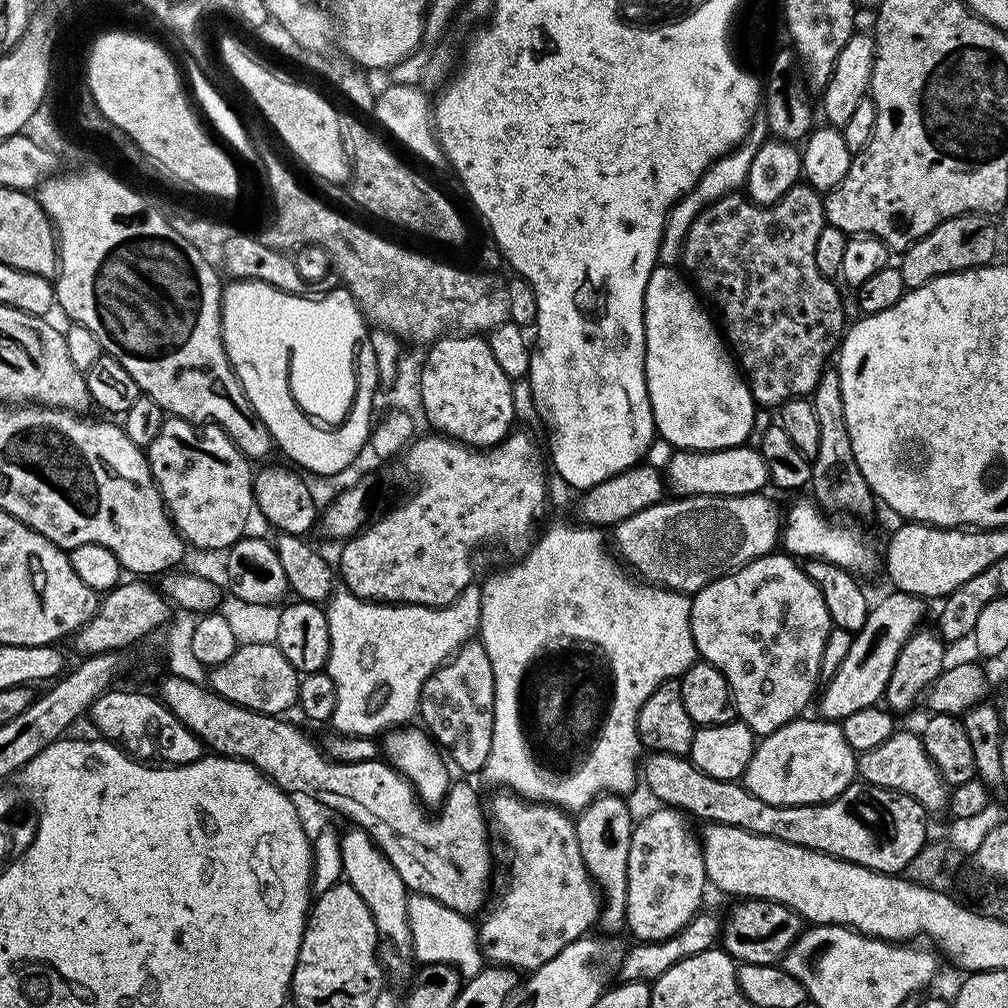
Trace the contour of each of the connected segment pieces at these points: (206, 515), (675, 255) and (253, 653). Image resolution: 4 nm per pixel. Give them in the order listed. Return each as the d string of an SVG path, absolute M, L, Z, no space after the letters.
M165 419L157 437L146 447L146 455L164 507L191 547L227 550L249 531L248 519L254 516L254 468L218 425Z
M761 108L756 112L756 116L752 120L751 130L748 132L748 136L744 142L734 151L724 155L722 159L718 159L715 163L711 164L707 168L706 174L702 176L695 187L668 212L667 225L664 228L663 241L660 244L659 261L663 265L674 266L679 263L683 253L685 234L688 232L690 225L693 224L694 218L704 209L705 205L712 204L724 196L733 195L747 183L750 163L754 162L755 155L764 144L764 141L767 140L769 134L768 116Z
M276 644L239 645L234 655L209 673L213 692L228 701L268 715L283 715L298 703L300 674Z

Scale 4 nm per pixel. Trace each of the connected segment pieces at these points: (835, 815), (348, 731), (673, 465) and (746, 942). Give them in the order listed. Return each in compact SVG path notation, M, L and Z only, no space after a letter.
M648 752L642 760L642 784L648 787L649 794L656 802L670 808L678 808L689 817L697 816L708 824L725 824L738 830L746 830L750 834L778 838L782 842L809 848L839 860L849 860L851 864L866 866L875 872L903 873L907 864L914 860L915 855L930 840L930 816L917 800L901 792L889 792L886 788L865 786L860 782L853 782L839 797L821 804L771 805L756 798L750 790L744 788L743 783L710 778L710 774L695 768L688 756Z
M476 586L462 590L460 597L458 597L453 604L446 605L445 608L427 608L426 606L418 606L417 604L378 604L374 600L358 598L353 592L347 590L333 591L326 604L328 629L330 630L330 654L328 655L326 673L333 680L333 686L337 696L337 705L334 706L333 716L330 721L331 727L336 727L335 731L345 736L376 738L381 734L387 733L389 730L395 729L397 726L407 725L409 721L411 721L408 719L410 719L412 715L414 717L417 715L424 683L426 683L436 671L447 664L464 644L467 644L477 635L480 627L481 610L482 598L480 597L480 588Z
M741 446L723 448L713 452L673 451L672 461L666 469L666 480L677 497L688 496L738 496L763 493L770 481L766 462L759 447Z
M773 900L736 902L722 920L722 947L733 960L746 964L776 964L800 937L802 917L793 908Z

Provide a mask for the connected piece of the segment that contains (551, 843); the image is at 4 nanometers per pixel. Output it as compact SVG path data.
M508 790L497 793L492 800L492 808L490 804L490 824L495 835L497 832L508 843L508 848L512 851L512 865L508 868L508 885L505 886L500 901L483 913L484 921L479 921L480 951L485 961L493 965L531 974L550 962L554 954L566 950L566 946L581 939L587 933L584 931L591 924L597 923L602 897L595 880L586 870L582 850L578 850L576 825L569 813L553 808L551 804L529 802Z

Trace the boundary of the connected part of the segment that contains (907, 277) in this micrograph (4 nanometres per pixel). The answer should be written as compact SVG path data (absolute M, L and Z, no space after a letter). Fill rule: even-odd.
M967 212L946 218L938 226L934 226L930 234L918 238L918 242L914 242L899 257L898 267L905 289L926 286L926 282L951 272L965 272L967 268L983 268L984 265L993 263L997 259L996 236L998 237L998 224L991 215Z

